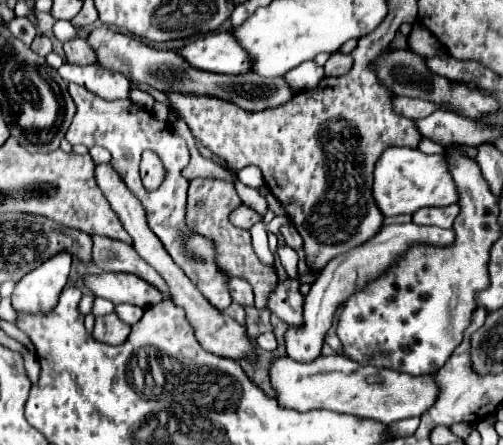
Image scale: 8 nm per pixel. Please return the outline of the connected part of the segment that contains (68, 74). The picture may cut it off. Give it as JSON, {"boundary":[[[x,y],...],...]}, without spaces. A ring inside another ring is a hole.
{"boundary":[[[65,62],[57,72],[65,82],[81,84],[105,100],[128,99],[132,88],[132,83],[122,74],[107,72],[107,69],[99,64],[75,66]]]}

